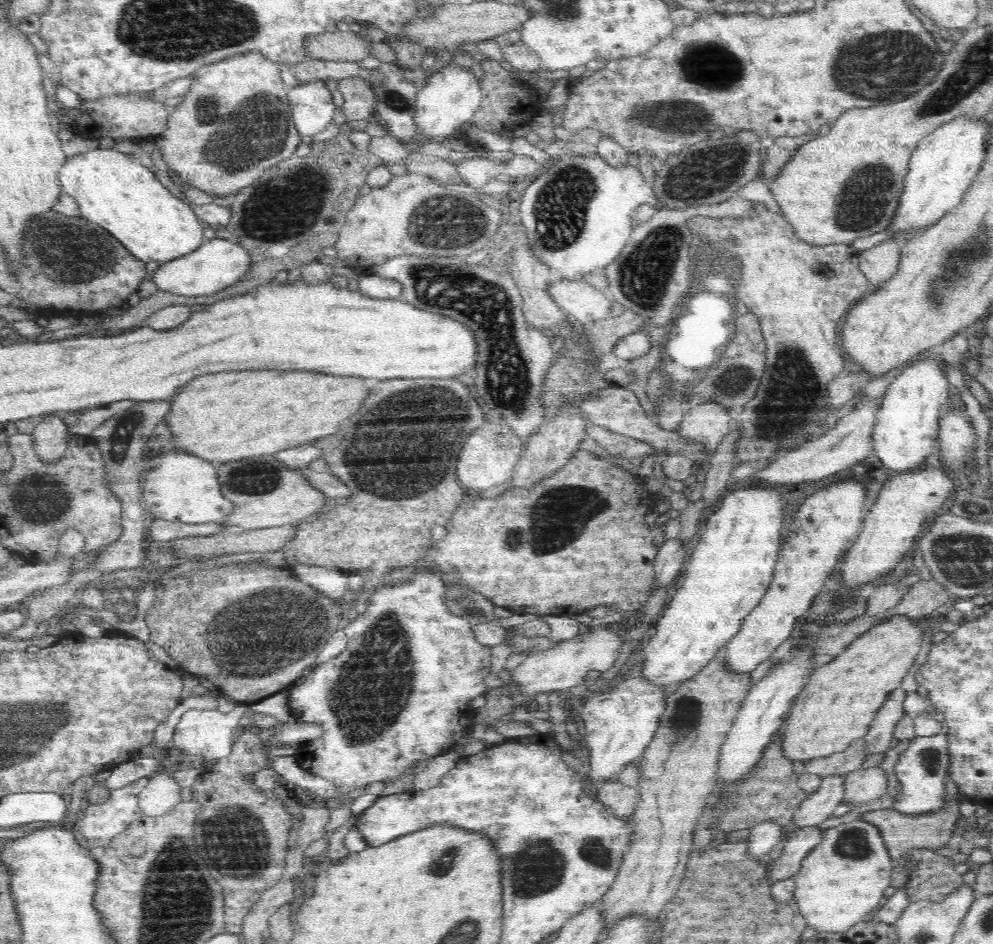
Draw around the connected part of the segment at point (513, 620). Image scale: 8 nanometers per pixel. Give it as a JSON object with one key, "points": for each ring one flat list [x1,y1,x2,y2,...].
{"points":[[515,614,508,618,497,618,482,624,473,624,472,633,476,640,484,646,492,647,504,642,506,628,521,625,525,622,538,620,541,615,536,614]]}

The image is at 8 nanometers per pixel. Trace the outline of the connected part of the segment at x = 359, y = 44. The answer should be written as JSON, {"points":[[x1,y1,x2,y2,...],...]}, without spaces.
{"points":[[326,32,322,35,307,37,302,44,308,49,312,59,322,59,334,62,361,62,371,56,372,43,363,33,356,32]]}

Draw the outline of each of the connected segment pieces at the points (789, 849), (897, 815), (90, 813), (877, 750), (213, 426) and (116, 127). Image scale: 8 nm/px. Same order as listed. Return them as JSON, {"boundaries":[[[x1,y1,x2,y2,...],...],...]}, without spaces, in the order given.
{"boundaries":[[[806,826,785,835,782,854,768,868,770,883,788,880,798,872,802,859,822,840,824,830]],[[959,804,942,807,937,811,924,814,907,815,901,813,897,808,890,810,874,810,862,814,866,822,876,825,880,829,880,835,884,839,884,844,890,856,896,862,901,860,904,853,911,852,913,849,933,849,944,848,946,842,952,838,956,820,960,817]],[[144,777,124,788,110,789,105,801,100,804,88,805,82,822,72,824,72,830,76,830,80,836,84,836,84,840,88,842,88,848,106,847,114,836,120,834,130,823,143,815,142,809,138,806,138,794,148,786,148,783,148,778]],[[896,688,888,694,864,736,864,741,868,745,863,748,865,754,882,754,892,748,892,740,895,738,894,728,905,715,903,702,906,695,907,691,903,688]],[[262,370,262,372,216,372,216,374,202,374,194,377,186,386,183,386,174,397,170,398,170,408,163,418,165,423,168,424,170,434,174,439,171,440,169,447,177,450,182,450,184,453,198,456,210,462,232,462,232,460,242,460,242,458,250,458,250,456,262,456,262,454,274,454,286,448,294,448,300,444,314,443,315,440,321,439,322,436,338,432,342,428,342,420,347,420,354,412,358,412,359,406,362,401,368,396,369,390,364,386,364,378,346,378,346,376,326,376,314,370,282,370,282,372,274,372,274,370]],[[150,93,130,94,130,96,120,96,120,98,114,98,114,94,110,94,108,98,104,96,98,101,88,101,80,98,80,104,74,109,70,109,67,116,61,117,61,120,67,128,80,137,99,140,104,136,110,136,113,139,131,138,135,141,155,139,166,132,167,120,172,109,164,103,152,101,152,98,149,98]]]}

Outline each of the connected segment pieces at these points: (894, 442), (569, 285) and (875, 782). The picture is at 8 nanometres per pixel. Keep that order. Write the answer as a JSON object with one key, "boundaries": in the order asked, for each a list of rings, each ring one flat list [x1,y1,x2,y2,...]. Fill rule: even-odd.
{"boundaries":[[[918,357,912,359,913,363,909,367,904,367,897,377,889,384,887,391,880,398,878,412,873,426,872,453,874,453,884,468,892,470,892,473,908,473,916,471,924,466,924,462,929,456,932,456,934,448,934,440,938,438,939,414,949,404,949,396,953,391,951,384,948,382,944,371,944,361,939,359,923,359,920,361]],[[555,278,549,293,562,312,573,322,587,326,611,316,612,302,606,290,598,289,584,280]],[[879,766,858,769,845,774,843,802,850,806,866,805,887,791,884,770]]]}

